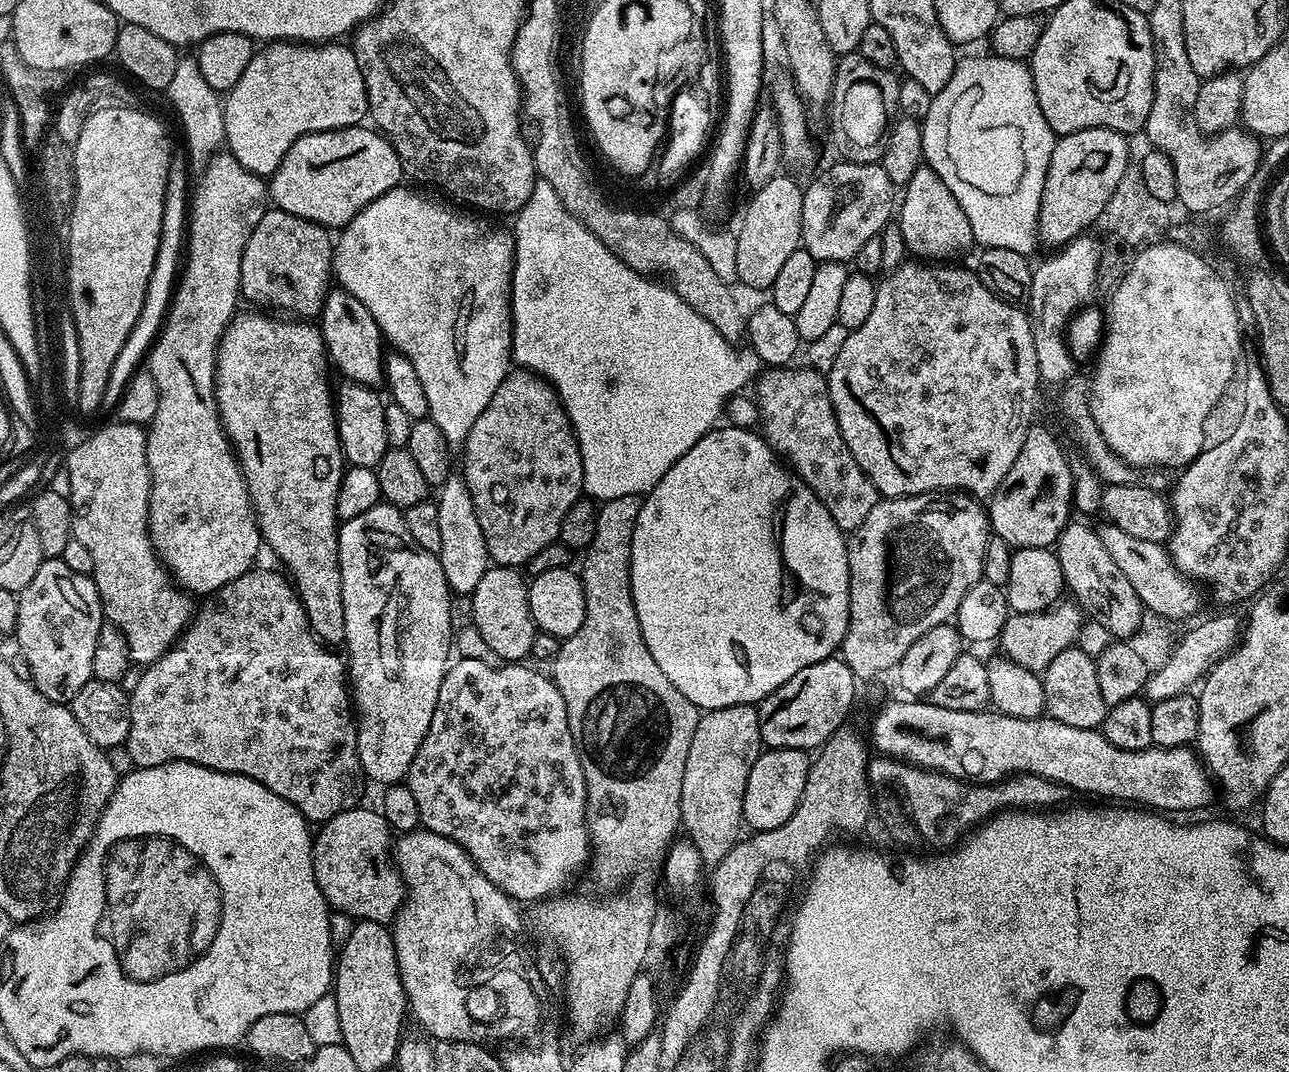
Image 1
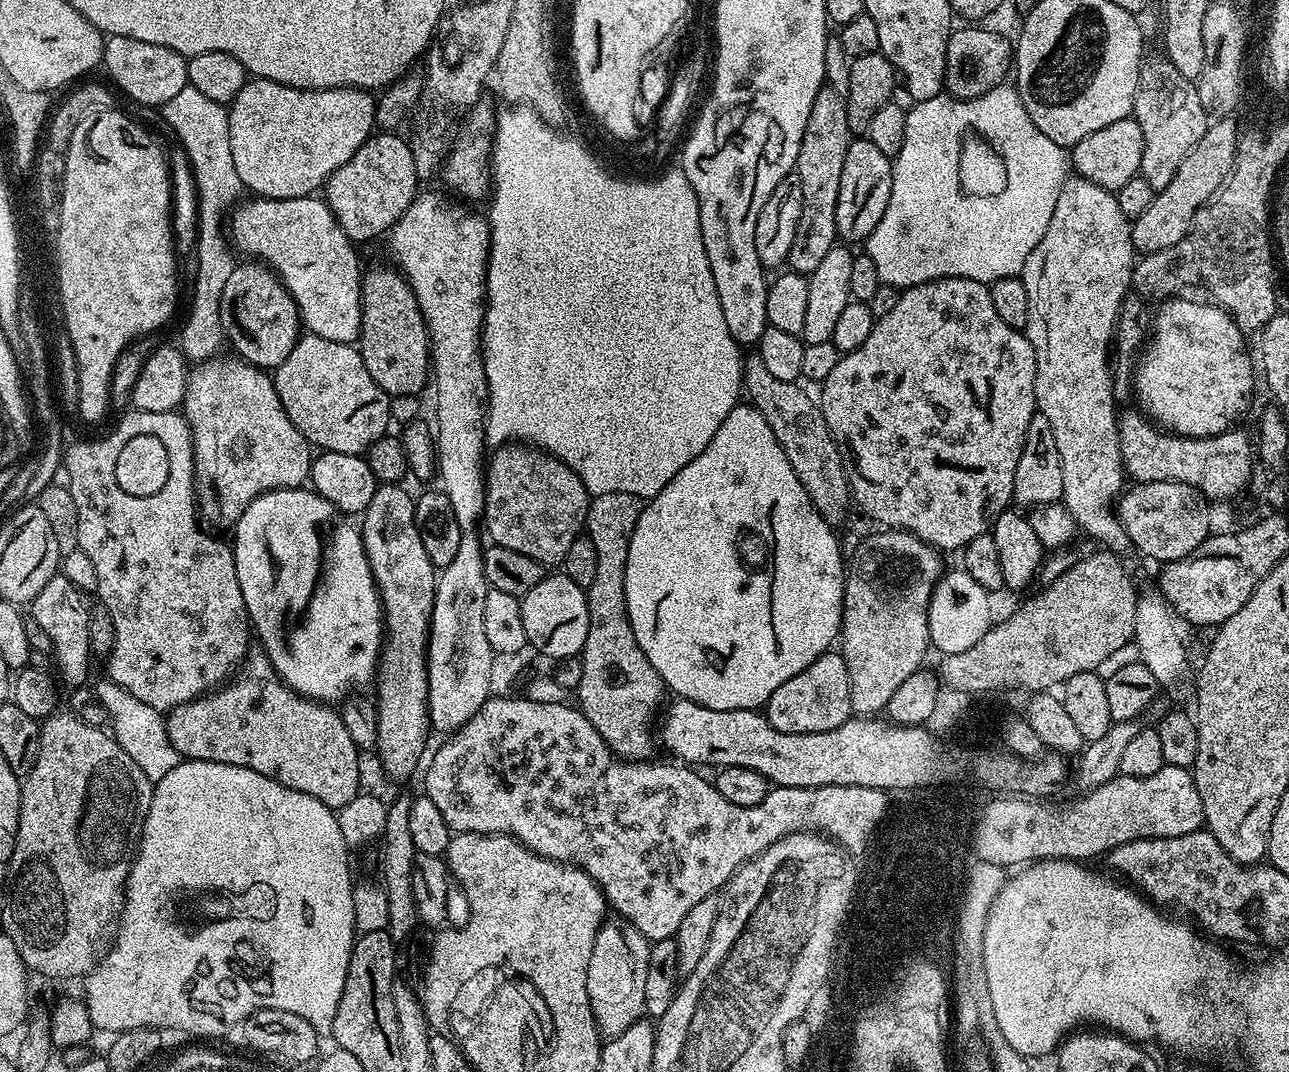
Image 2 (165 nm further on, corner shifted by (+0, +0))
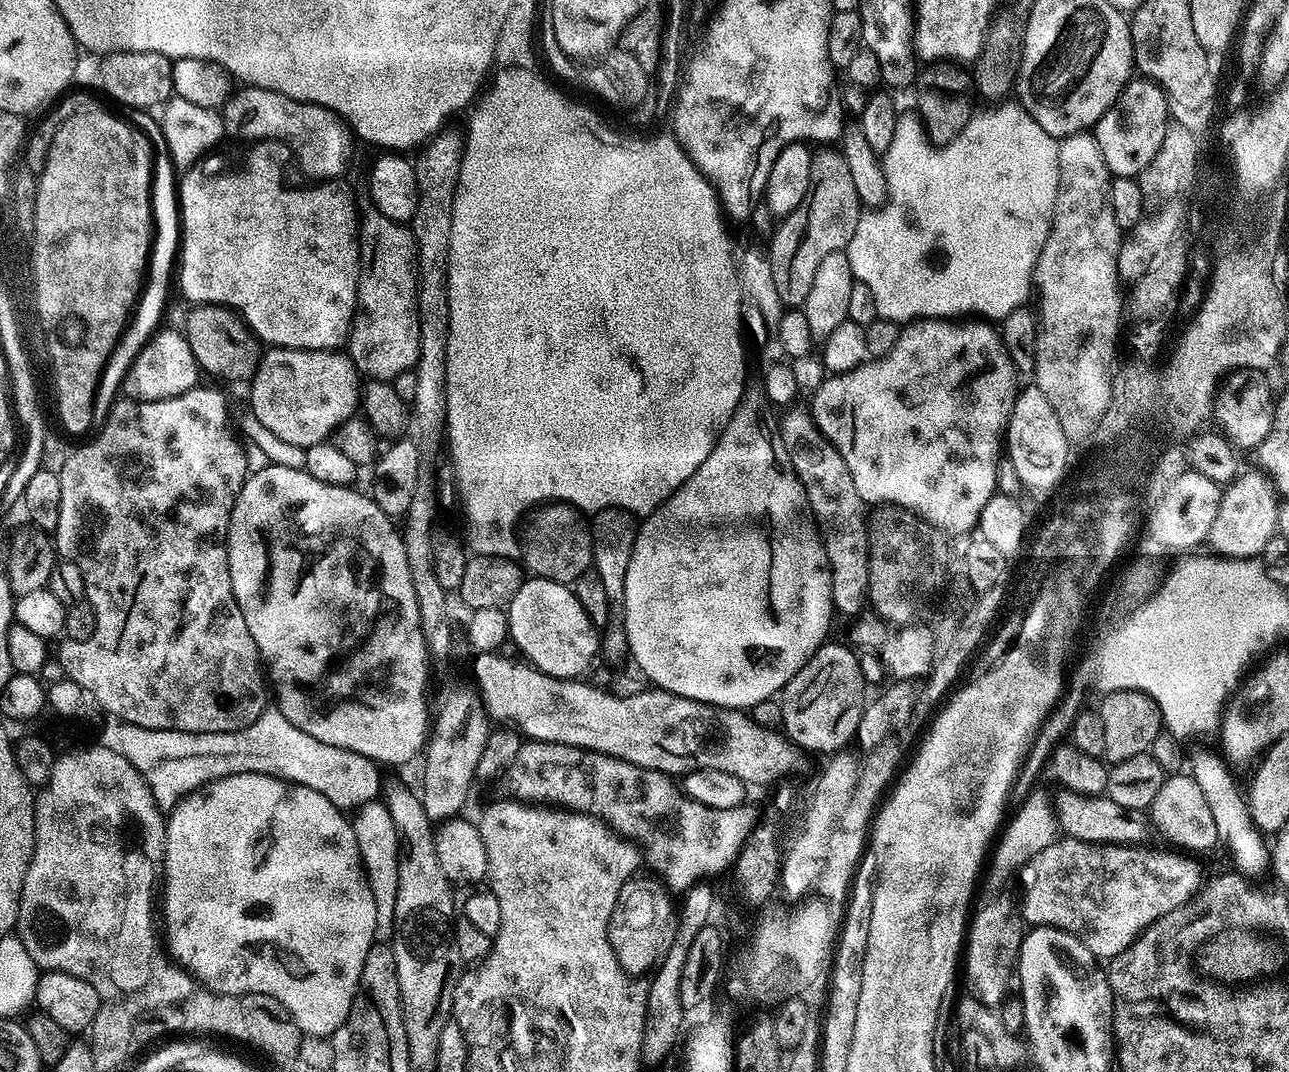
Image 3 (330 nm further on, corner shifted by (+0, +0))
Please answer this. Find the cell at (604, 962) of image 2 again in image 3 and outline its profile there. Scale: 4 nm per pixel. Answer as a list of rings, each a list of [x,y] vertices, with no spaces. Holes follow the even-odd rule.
[[[627,880],[622,890],[618,890],[614,910],[608,918],[608,942],[621,971],[632,978],[640,978],[643,972],[651,973],[659,965],[670,950],[670,942],[674,942],[676,933],[674,906],[668,902],[669,893],[652,880]]]

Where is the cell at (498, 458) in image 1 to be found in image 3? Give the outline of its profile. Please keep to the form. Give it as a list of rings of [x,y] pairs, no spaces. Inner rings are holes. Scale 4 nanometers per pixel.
[[[563,502],[539,505],[519,529],[518,556],[533,577],[541,576],[550,582],[571,586],[582,573],[592,568],[592,530],[585,513]]]

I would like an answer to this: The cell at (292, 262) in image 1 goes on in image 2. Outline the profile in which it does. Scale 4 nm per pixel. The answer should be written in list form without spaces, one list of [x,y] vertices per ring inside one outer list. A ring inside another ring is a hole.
[[[240,262],[235,265],[233,273],[227,279],[226,286],[223,287],[220,312],[223,339],[228,344],[232,343],[232,348],[236,351],[233,353],[247,364],[252,364],[255,368],[275,370],[282,362],[286,362],[286,354],[294,350],[297,340],[302,335],[300,311],[279,276],[267,264],[263,262],[244,263],[248,264]]]

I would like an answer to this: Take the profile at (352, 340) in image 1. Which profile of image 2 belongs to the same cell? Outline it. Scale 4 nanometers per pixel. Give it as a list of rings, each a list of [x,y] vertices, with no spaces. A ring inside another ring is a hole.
[[[316,194],[289,200],[248,198],[240,206],[235,209],[237,212],[232,220],[232,232],[230,230],[230,240],[235,251],[245,252],[248,258],[259,258],[279,276],[298,306],[303,327],[311,335],[330,338],[330,342],[355,345],[360,339],[362,322],[360,256],[356,253],[357,245],[348,237],[346,230],[342,230],[327,200]]]

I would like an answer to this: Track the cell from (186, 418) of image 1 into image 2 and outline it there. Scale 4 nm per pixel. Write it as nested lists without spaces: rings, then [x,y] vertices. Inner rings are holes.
[[[213,358],[205,360],[203,363],[197,363],[189,371],[182,405],[182,415],[192,428],[192,453],[194,454],[194,470],[196,471],[196,498],[199,515],[202,517],[205,525],[213,524],[213,526],[208,525],[213,529],[231,529],[235,525],[236,520],[242,518],[246,506],[250,506],[250,502],[254,502],[254,498],[258,498],[262,493],[272,492],[275,488],[299,488],[307,485],[312,474],[314,448],[313,445],[309,444],[308,439],[300,433],[298,426],[294,426],[294,422],[290,422],[290,418],[286,414],[286,410],[276,393],[275,379],[265,369],[255,368],[252,364],[247,364],[247,362],[239,358],[231,358],[232,360],[220,359]]]

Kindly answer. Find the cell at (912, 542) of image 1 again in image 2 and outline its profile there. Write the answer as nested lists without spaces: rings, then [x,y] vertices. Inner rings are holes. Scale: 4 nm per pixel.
[[[876,530],[873,536],[868,536],[856,548],[856,553],[850,556],[846,564],[846,579],[844,581],[844,622],[838,637],[838,648],[844,657],[846,666],[848,667],[848,677],[850,678],[850,702],[852,703],[852,711],[857,717],[872,718],[877,714],[883,713],[890,698],[894,692],[898,690],[898,686],[910,678],[912,674],[922,668],[925,663],[924,655],[930,652],[930,626],[928,625],[928,603],[932,597],[932,588],[942,575],[942,567],[940,568],[941,553],[933,548],[931,544],[922,542],[912,532],[902,532],[899,530]]]

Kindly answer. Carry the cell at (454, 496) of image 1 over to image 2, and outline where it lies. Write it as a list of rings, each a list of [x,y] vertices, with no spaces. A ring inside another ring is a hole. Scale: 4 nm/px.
[[[421,191],[410,202],[410,206],[406,206],[406,214],[402,214],[402,218],[398,218],[398,222],[387,233],[386,241],[388,240],[388,252],[397,260],[399,271],[402,273],[408,285],[412,288],[412,292],[416,295],[416,301],[420,307],[420,312],[424,316],[424,325],[428,328],[428,342],[430,345],[430,376],[436,380],[436,424],[434,423],[434,443],[436,445],[436,459],[438,461],[438,480],[441,480],[442,490],[446,494],[446,498],[450,498],[450,506],[454,506],[454,518],[458,518],[458,530],[464,536],[462,542],[458,542],[458,555],[450,562],[450,566],[439,569],[436,578],[436,593],[434,594],[434,606],[432,607],[432,622],[428,634],[428,719],[431,727],[436,728],[443,734],[451,734],[457,732],[460,727],[466,722],[470,722],[470,718],[474,718],[474,714],[478,714],[478,710],[492,696],[492,683],[490,682],[490,674],[494,670],[494,653],[490,642],[486,642],[486,630],[482,623],[482,614],[486,607],[486,594],[489,586],[486,582],[486,574],[482,570],[482,558],[484,557],[484,548],[480,544],[481,533],[478,531],[478,521],[484,514],[484,485],[486,483],[486,452],[484,456],[484,448],[486,449],[486,441],[484,439],[484,422],[486,419],[486,409],[488,406],[488,383],[486,382],[486,374],[484,373],[484,354],[482,351],[482,333],[484,331],[484,305],[486,303],[486,274],[488,273],[488,243],[492,240],[492,235],[488,232],[488,222],[483,215],[480,216],[476,212],[471,212],[469,205],[464,202],[457,202],[455,199],[447,200],[440,192],[424,192]]]

